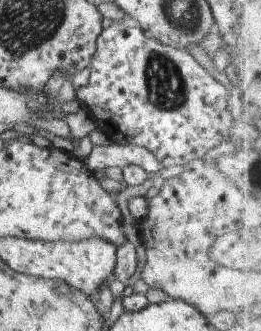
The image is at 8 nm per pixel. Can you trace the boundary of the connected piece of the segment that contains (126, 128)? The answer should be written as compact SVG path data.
M113 22L103 28L88 65L87 84L75 89L75 97L85 104L91 120L118 145L134 144L148 150L161 168L187 166L191 160L210 157L213 149L228 144L234 136L234 120L228 110L230 85L224 74L209 75L183 48L153 40L131 22Z

